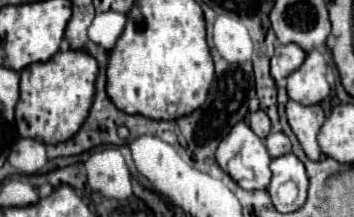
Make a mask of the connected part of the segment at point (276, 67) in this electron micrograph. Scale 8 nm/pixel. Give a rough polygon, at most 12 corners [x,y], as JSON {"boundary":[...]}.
{"boundary":[[295,43],[277,45],[271,77],[277,83],[305,61]]}

